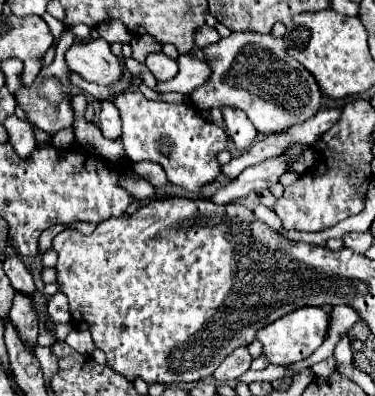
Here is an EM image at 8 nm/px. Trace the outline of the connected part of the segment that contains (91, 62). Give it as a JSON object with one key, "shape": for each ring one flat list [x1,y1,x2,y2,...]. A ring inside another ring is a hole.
{"shape":[[103,38,89,42,73,42,65,52,65,62,71,72,79,74,87,82,111,86,121,78,121,64]]}

